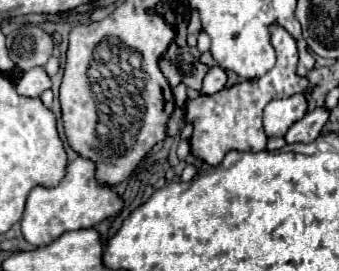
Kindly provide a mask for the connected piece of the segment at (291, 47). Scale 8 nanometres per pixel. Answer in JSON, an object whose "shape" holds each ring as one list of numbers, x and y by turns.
{"shape":[[269,27,271,45,277,53,277,65,263,77,237,83,229,89,223,89,215,95,199,95,187,105,187,121,193,121,193,135,191,135,191,153,209,165,219,165,223,157,231,151,263,151,267,143,267,135,261,125,261,113,265,105,273,99,291,97,295,93,303,93,307,87,307,79,295,73,297,67,297,45,295,39,281,27]]}

